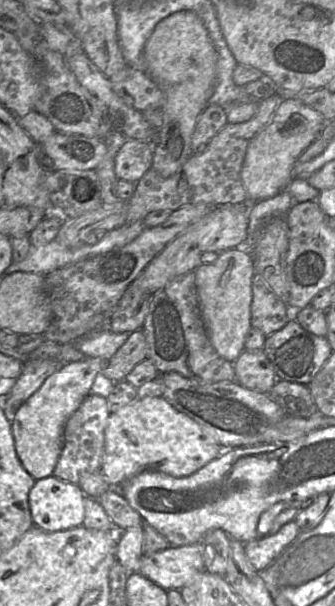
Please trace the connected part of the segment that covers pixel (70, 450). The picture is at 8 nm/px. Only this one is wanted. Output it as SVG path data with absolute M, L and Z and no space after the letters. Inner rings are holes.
M90 394L80 407L70 416L64 427L64 446L53 472L53 476L63 481L79 485L85 472L101 471L105 429L110 416L106 398Z

